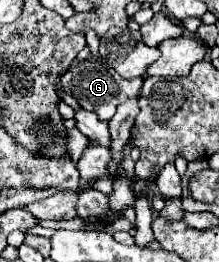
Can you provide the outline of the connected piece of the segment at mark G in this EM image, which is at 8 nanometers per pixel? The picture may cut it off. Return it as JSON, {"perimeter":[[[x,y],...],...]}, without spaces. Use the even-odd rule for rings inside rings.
{"perimeter":[[[84,60],[84,62],[74,62],[70,66],[70,70],[66,70],[66,74],[62,74],[60,84],[62,84],[62,90],[72,94],[84,110],[90,110],[90,112],[98,114],[100,120],[110,120],[114,116],[118,104],[138,96],[138,92],[142,88],[142,78],[126,80],[126,78],[118,76],[114,72],[114,68],[110,68],[106,64],[100,64],[98,60]]]}

